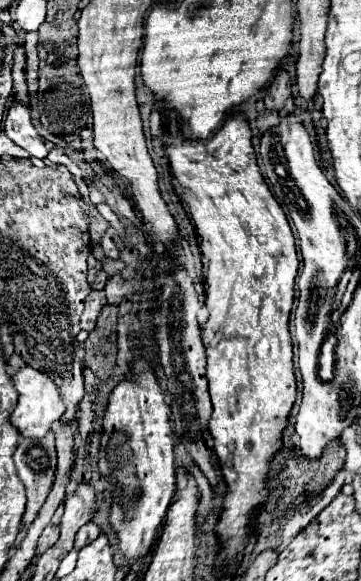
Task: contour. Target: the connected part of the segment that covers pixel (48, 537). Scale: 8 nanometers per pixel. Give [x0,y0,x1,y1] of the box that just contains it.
[38,503,64,553]

